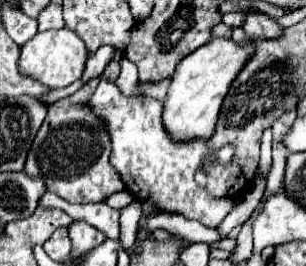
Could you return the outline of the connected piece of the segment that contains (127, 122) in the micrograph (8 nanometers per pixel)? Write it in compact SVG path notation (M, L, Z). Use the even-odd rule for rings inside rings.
M99 80L95 92L91 94L91 98L87 100L87 106L91 108L91 112L105 124L107 132L109 132L109 138L111 138L111 164L115 166L115 170L119 172L125 188L135 196L139 198L141 202L149 202L153 204L155 208L159 206L159 210L163 212L175 212L175 214L181 214L185 218L193 218L193 220L199 220L201 224L209 226L209 228L217 228L221 224L221 220L229 214L229 210L233 208L233 200L231 198L213 198L205 188L201 188L195 180L193 180L193 174L195 170L199 168L199 164L203 162L209 162L211 158L217 158L219 162L229 162L231 156L233 156L233 146L225 146L223 150L215 152L211 148L207 148L207 142L203 140L195 140L195 142L173 142L167 132L163 130L163 124L161 124L161 112L163 112L163 106L159 100L153 100L153 98L145 98L145 100L131 100L131 98L125 98L117 86L109 80Z

